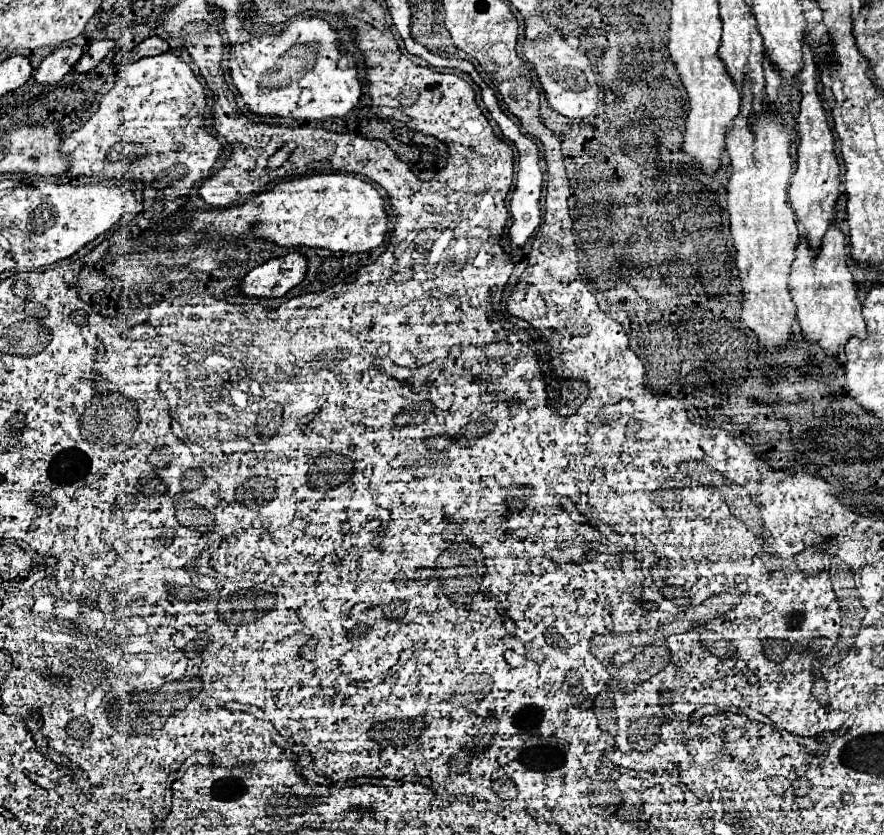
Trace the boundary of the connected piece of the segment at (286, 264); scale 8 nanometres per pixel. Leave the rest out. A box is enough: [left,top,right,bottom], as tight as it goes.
[241,252,307,298]

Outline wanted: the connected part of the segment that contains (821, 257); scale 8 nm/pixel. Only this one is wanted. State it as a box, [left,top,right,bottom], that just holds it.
[789,237,865,356]

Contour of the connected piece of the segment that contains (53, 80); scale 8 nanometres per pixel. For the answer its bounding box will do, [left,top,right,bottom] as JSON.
[35,46,83,84]

